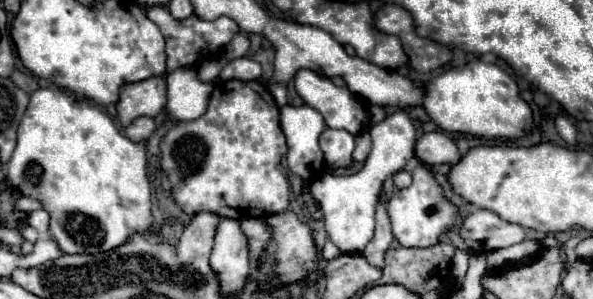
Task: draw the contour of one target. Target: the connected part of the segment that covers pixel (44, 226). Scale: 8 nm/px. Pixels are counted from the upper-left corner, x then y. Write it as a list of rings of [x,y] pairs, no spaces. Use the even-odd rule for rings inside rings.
[[[38,209],[38,211],[32,211],[30,217],[28,217],[28,223],[38,229],[40,233],[48,233],[50,229],[50,213],[46,209]]]

